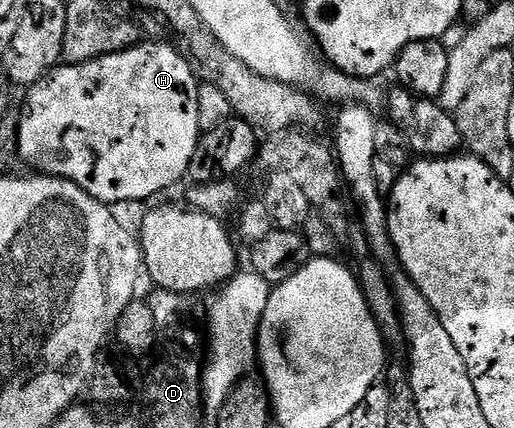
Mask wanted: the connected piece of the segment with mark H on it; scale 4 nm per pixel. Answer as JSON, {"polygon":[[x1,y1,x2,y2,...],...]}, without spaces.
{"polygon":[[147,40,138,46,130,46,125,52,110,54,80,66,60,64,50,70,40,82,26,91,27,103,21,107,19,115,19,157,32,166,32,171,48,178,64,178,77,184,86,192,88,198,96,198,98,202,116,204,115,202,139,202,142,198,151,198,179,181,187,178,189,160,193,160,193,152,197,148,201,131,197,124,197,92,200,83,195,77,191,63,163,40]]}

